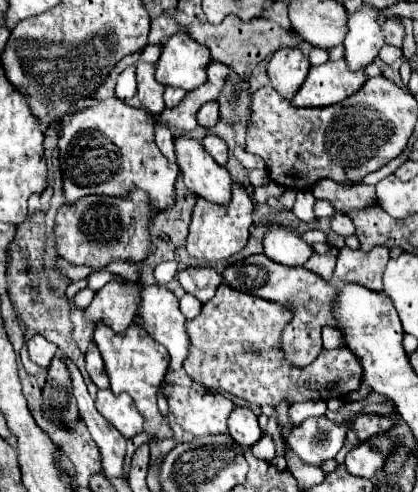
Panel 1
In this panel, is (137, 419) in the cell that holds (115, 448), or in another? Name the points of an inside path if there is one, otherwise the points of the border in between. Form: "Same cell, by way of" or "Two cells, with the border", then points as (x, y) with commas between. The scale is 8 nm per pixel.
Two cells, with the border (95, 401), (95, 406), (97, 407), (97, 410), (127, 439)

